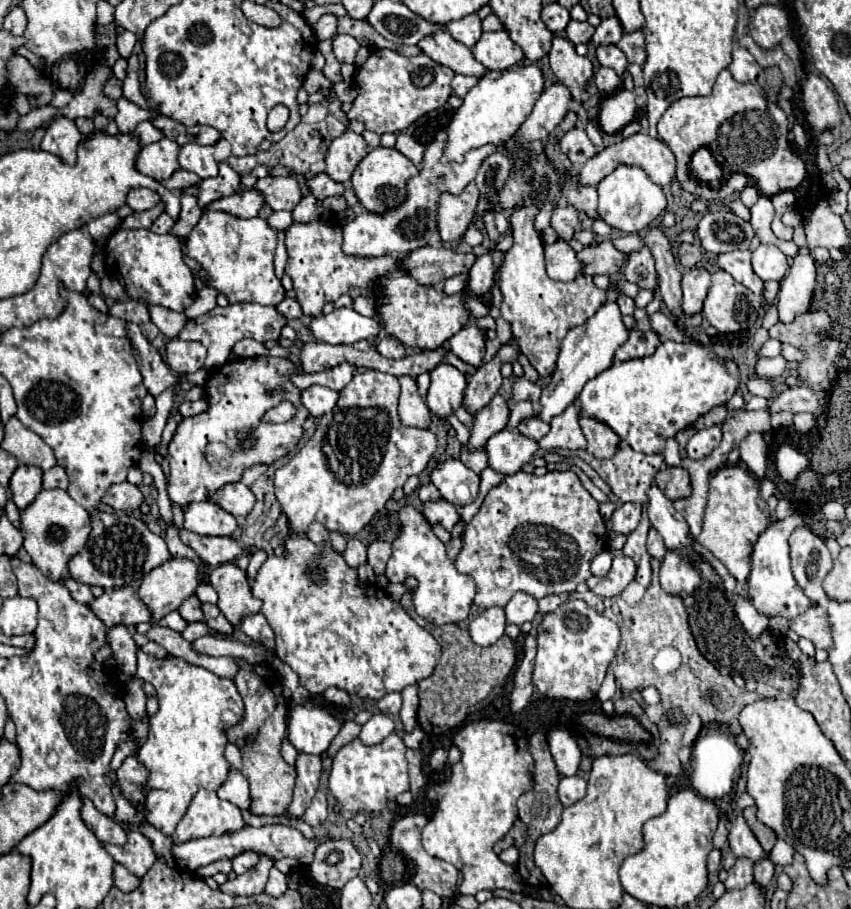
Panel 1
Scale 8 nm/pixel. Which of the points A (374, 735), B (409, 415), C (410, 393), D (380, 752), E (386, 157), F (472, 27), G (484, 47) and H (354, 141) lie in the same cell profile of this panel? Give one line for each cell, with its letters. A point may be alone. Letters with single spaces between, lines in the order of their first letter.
A
B C
D
E
F
G
H

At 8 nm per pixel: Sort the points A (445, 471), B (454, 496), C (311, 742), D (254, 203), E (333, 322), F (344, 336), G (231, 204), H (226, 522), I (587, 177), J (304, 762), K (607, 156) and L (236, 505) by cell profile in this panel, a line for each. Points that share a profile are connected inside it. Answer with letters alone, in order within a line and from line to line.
A B
C
D G
E F
H
I K
J
L

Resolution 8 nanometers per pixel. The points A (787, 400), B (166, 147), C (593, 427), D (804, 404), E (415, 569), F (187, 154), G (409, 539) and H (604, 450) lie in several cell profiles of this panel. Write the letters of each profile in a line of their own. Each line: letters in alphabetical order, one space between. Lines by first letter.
A D
B
C H
E G
F

